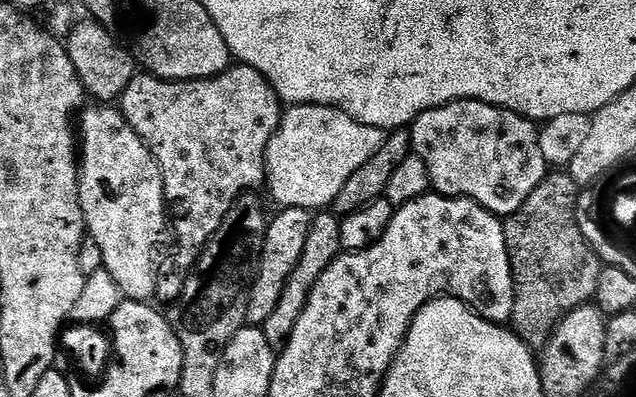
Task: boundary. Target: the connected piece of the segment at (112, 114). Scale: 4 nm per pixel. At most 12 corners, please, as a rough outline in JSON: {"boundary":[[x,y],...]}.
{"boundary":[[119,109],[78,118],[84,228],[125,299],[156,292],[164,181]]}

